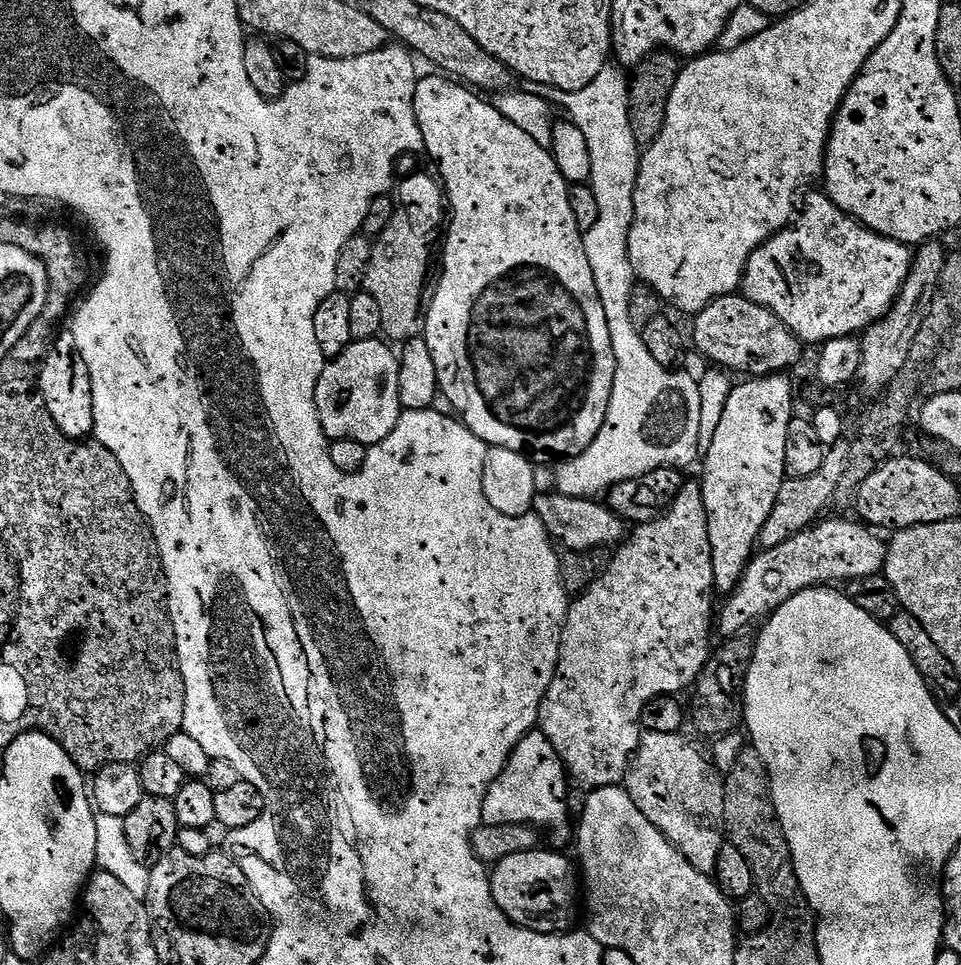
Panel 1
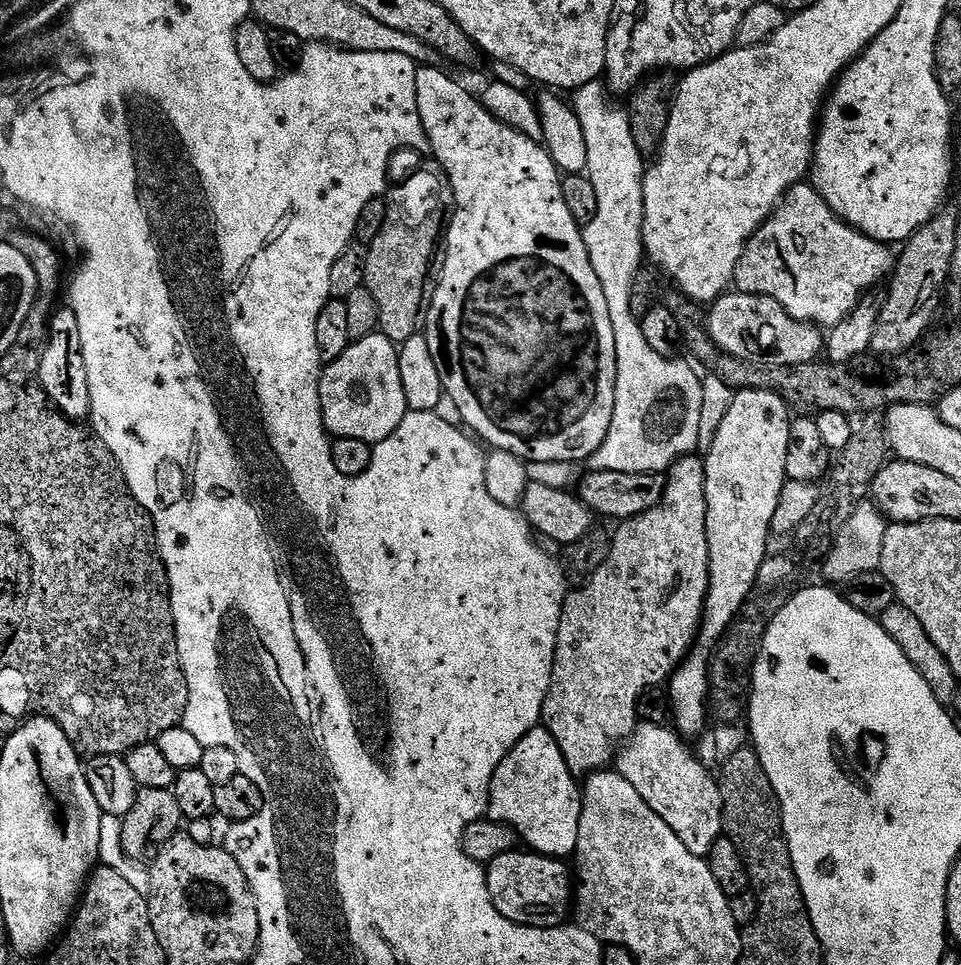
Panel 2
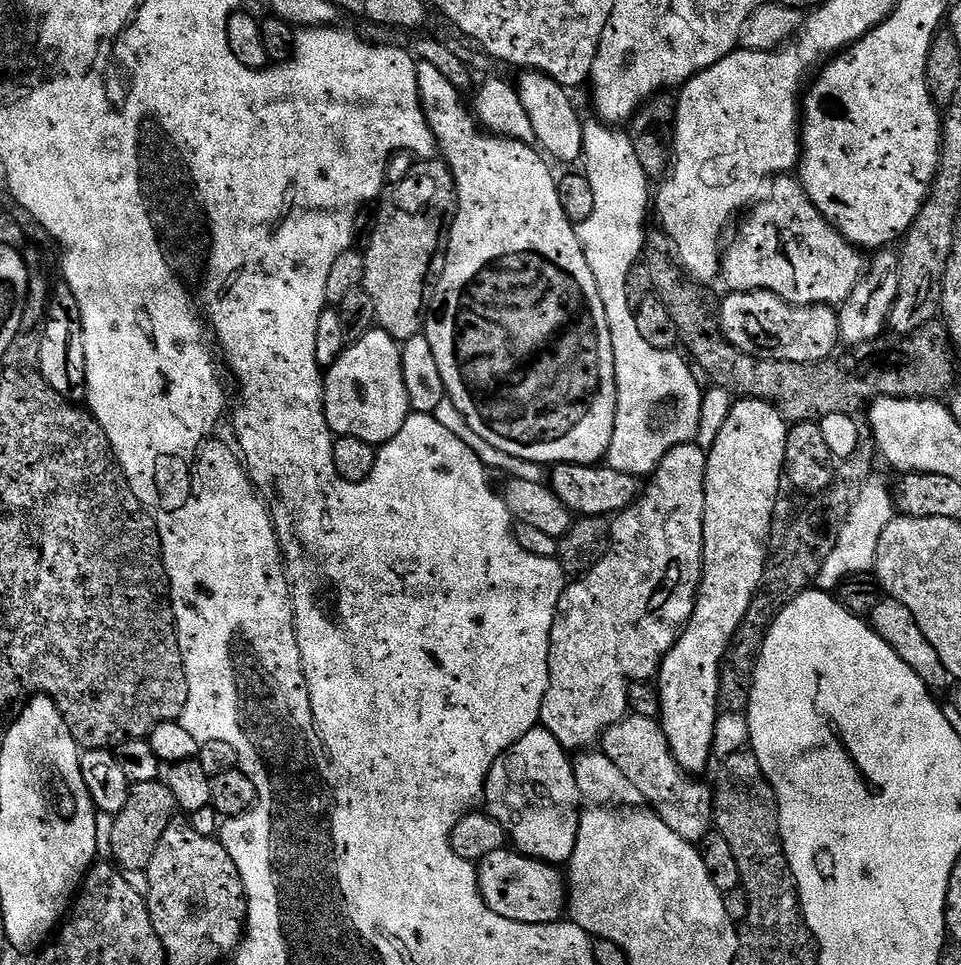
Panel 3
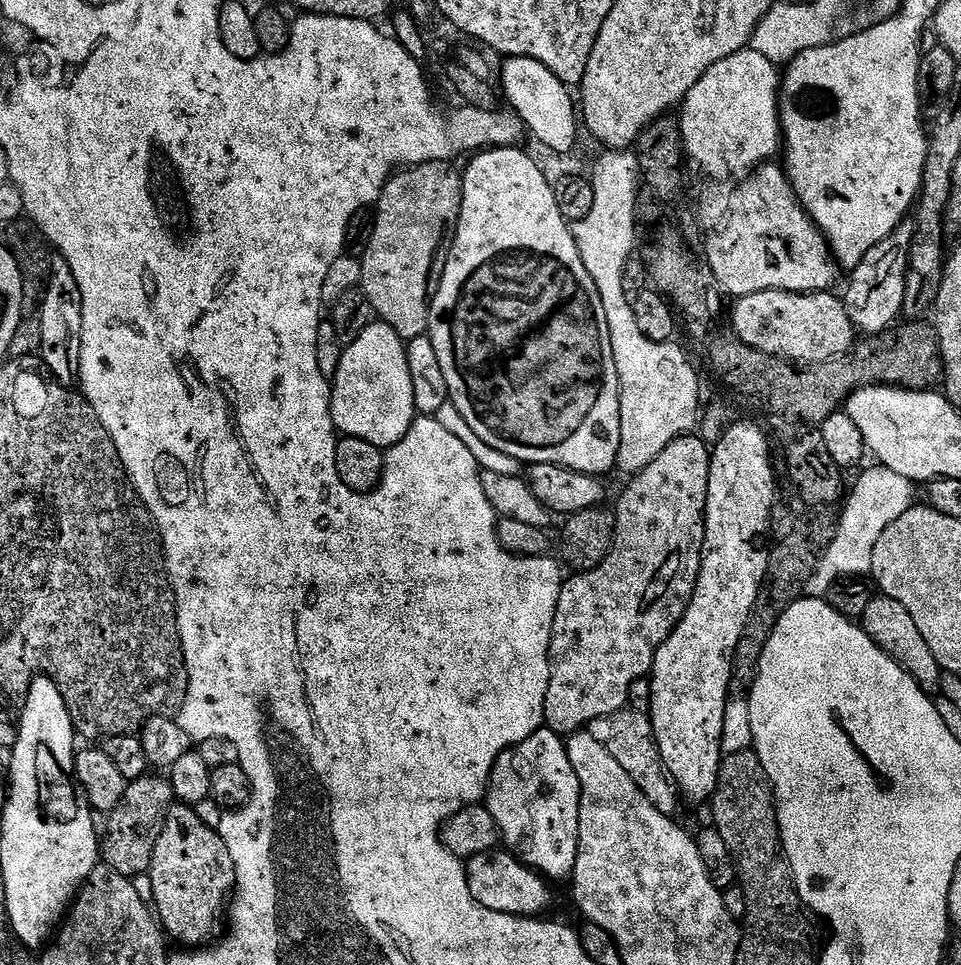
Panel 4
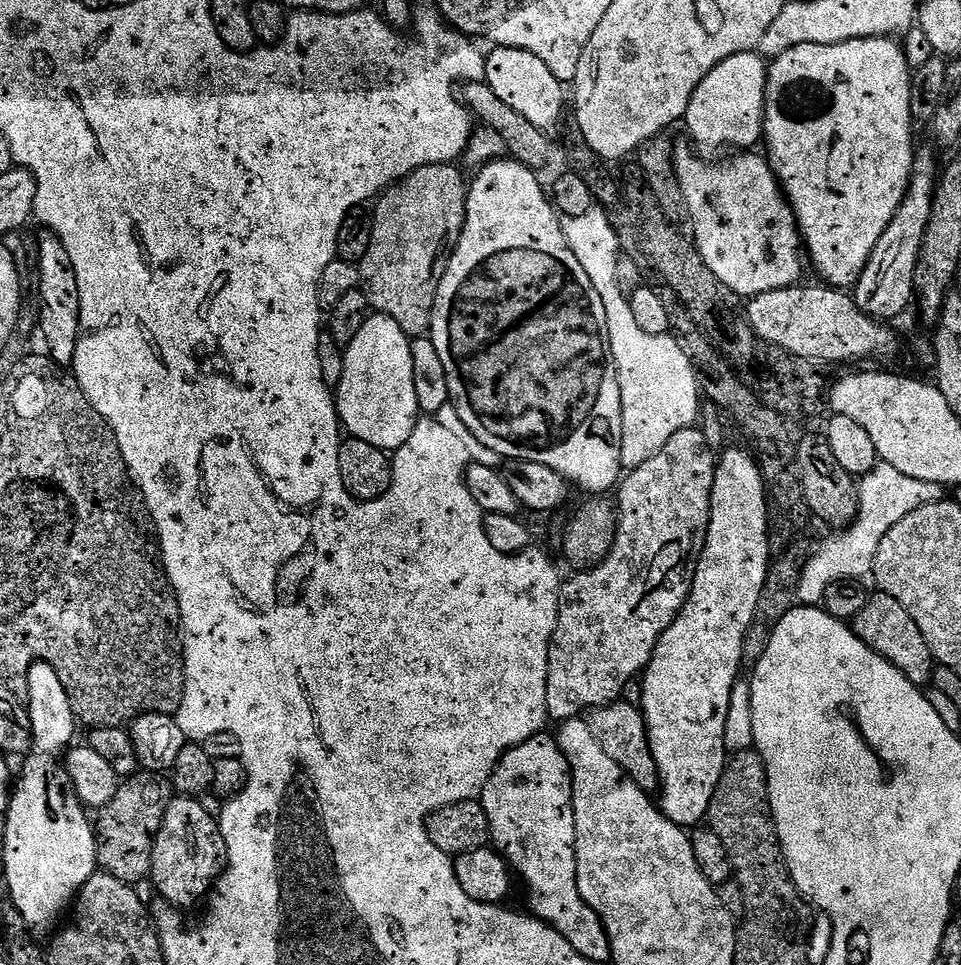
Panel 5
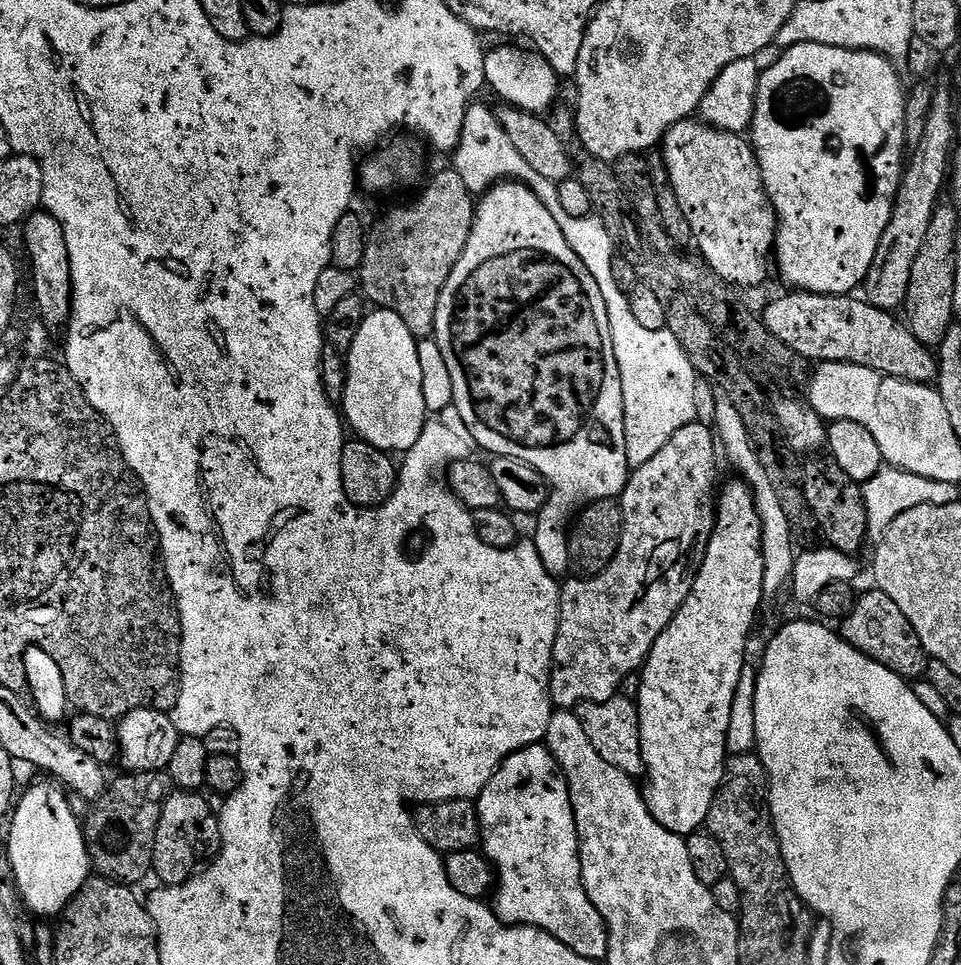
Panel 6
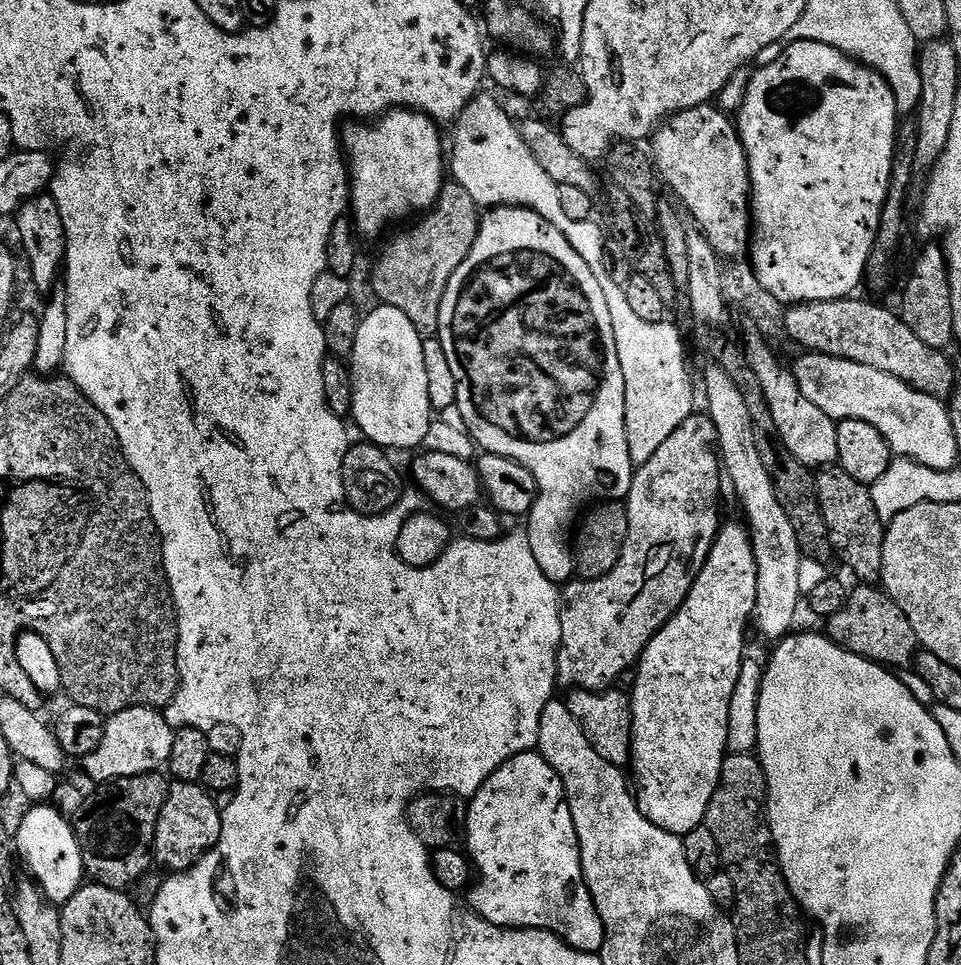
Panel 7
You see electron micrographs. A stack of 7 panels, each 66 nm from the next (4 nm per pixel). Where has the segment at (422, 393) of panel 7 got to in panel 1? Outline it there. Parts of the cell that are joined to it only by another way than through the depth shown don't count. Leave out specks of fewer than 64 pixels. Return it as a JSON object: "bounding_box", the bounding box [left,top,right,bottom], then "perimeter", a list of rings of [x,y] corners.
{"bounding_box":[316,338,402,446],"perimeter":[[[380,338],[357,340],[342,354],[331,357],[325,363],[316,387],[316,409],[322,422],[322,430],[328,435],[329,441],[353,440],[369,446],[380,446],[394,430],[394,426],[398,426],[398,418],[402,411],[398,398],[400,361],[397,353],[391,352],[387,346],[389,347]]]}

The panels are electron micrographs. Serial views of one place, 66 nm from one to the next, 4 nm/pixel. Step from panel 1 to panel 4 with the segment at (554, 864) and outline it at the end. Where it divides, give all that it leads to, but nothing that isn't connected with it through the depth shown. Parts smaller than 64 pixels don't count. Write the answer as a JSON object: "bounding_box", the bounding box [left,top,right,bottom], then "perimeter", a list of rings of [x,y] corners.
{"bounding_box":[466,850,553,918],"perimeter":[[[493,850],[467,857],[466,878],[470,894],[474,894],[486,910],[494,910],[498,914],[540,918],[552,904],[553,885],[507,850]]]}

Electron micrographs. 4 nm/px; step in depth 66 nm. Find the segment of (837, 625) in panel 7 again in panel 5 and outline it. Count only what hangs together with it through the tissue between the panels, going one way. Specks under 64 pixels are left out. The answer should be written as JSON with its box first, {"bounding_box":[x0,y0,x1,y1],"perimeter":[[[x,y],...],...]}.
{"bounding_box":[854,594,934,686],"perimeter":[[[883,594],[869,595],[866,606],[862,606],[862,614],[854,621],[856,637],[870,650],[874,650],[883,660],[888,660],[897,670],[917,686],[928,686],[933,683],[934,661],[930,646],[926,646],[926,638],[922,638],[922,630],[910,618],[906,606],[902,602],[894,602],[894,598]]]}

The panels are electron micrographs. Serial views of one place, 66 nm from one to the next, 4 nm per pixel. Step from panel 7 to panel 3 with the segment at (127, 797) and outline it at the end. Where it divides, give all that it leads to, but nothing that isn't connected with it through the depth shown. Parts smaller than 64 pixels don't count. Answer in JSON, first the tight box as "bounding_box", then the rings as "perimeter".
{"bounding_box":[110,780,178,873],"perimeter":[[[155,780],[132,784],[126,806],[114,817],[114,830],[110,834],[112,840],[111,859],[125,873],[147,873],[150,858],[154,858],[154,850],[158,850],[158,842],[162,842],[162,834],[166,834],[166,826],[170,826],[178,809],[174,802],[174,794],[170,794],[167,783]]]}

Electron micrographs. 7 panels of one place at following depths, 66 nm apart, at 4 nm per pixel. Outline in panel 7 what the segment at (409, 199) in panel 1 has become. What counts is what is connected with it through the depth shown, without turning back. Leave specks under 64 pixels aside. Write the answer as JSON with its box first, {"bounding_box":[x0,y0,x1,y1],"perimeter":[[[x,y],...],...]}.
{"bounding_box":[372,182,481,337],"perimeter":[[[455,182],[445,183],[431,209],[417,219],[420,221],[413,228],[398,233],[392,244],[386,245],[384,253],[377,258],[372,268],[372,292],[377,296],[377,301],[402,310],[402,314],[414,322],[421,336],[435,337],[440,330],[446,286],[450,286],[454,270],[466,262],[478,238],[481,219],[481,209],[467,190]]]}

